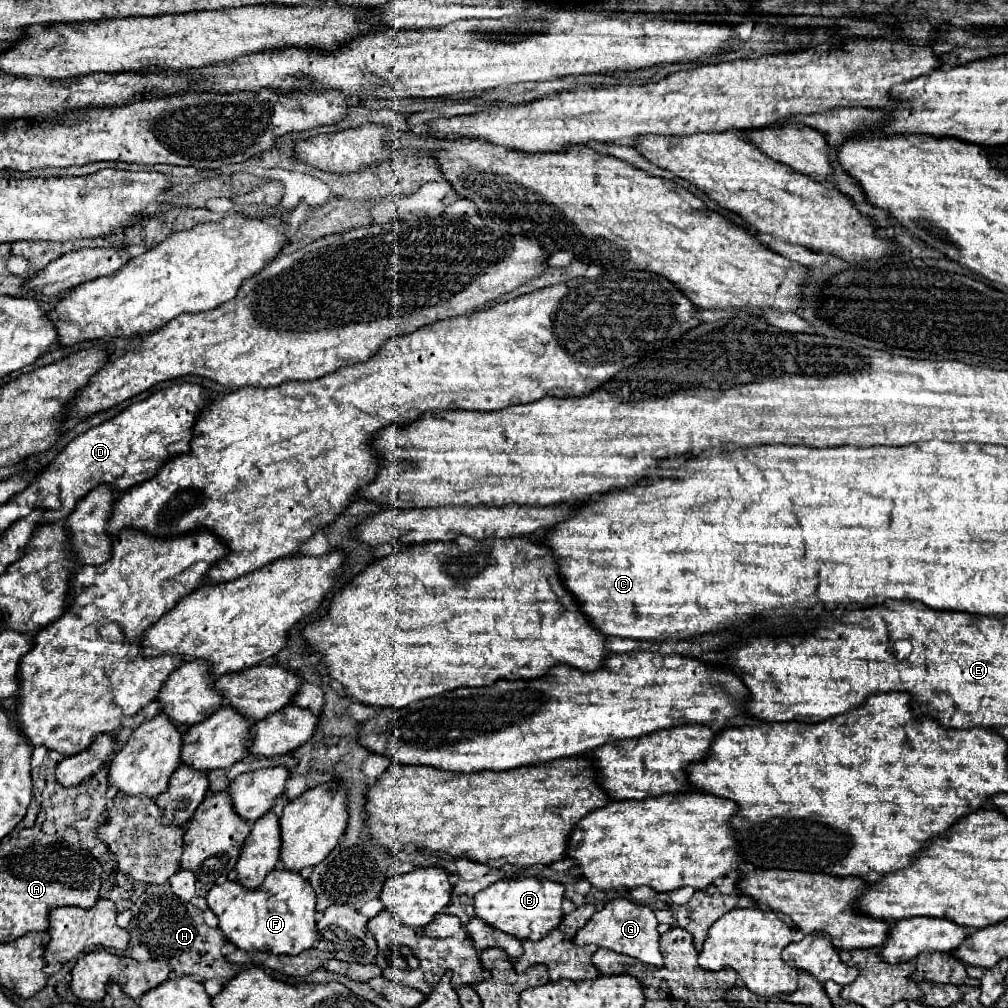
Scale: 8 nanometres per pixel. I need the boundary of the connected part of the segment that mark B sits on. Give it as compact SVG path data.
M522 877L522 879L502 879L474 895L474 911L484 923L500 929L520 941L540 941L544 933L552 931L562 921L562 899L564 885L548 879Z

